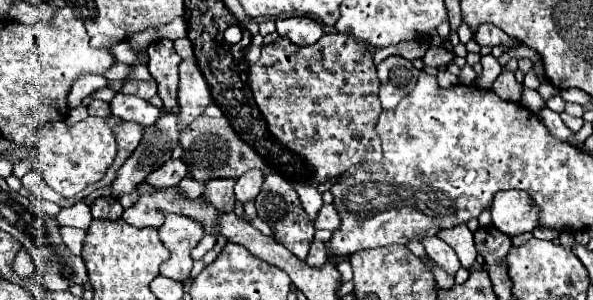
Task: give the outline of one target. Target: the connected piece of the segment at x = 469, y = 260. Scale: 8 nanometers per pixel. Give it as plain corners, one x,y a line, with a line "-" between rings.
464,223
462,225
456,225
456,227
450,227
450,229
440,229
438,237
456,251
460,263
466,269
472,267
472,263
474,263
474,259
476,259
478,253
476,253
476,247
474,247
472,231

